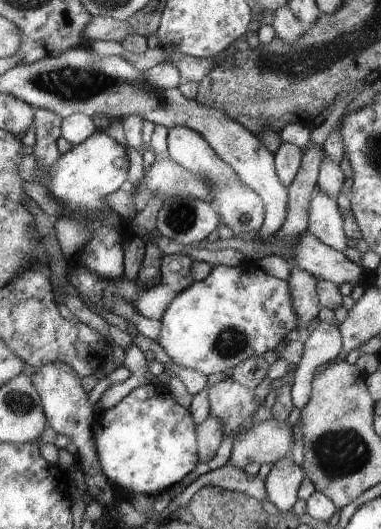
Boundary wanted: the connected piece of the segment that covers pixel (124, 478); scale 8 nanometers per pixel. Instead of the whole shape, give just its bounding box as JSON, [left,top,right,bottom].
[94,381,199,500]

